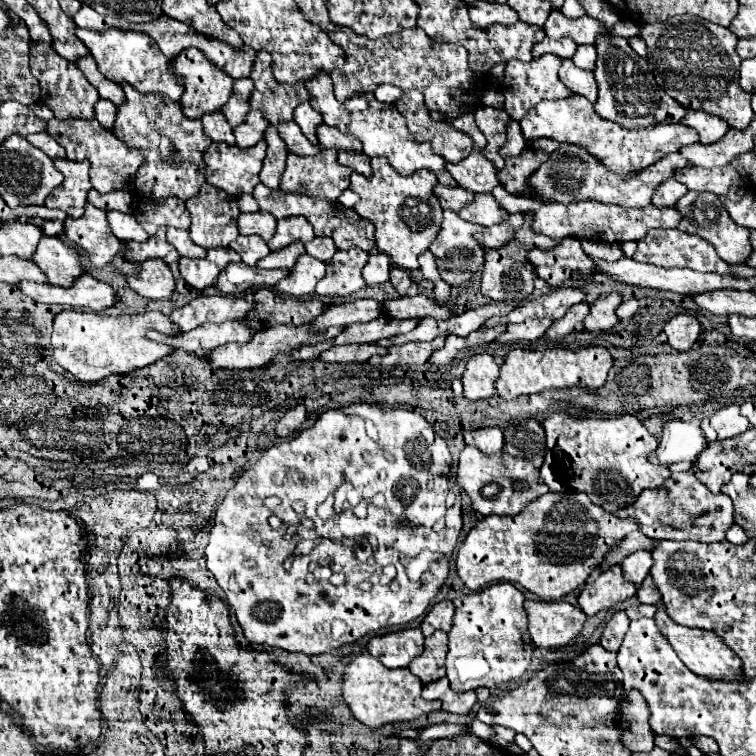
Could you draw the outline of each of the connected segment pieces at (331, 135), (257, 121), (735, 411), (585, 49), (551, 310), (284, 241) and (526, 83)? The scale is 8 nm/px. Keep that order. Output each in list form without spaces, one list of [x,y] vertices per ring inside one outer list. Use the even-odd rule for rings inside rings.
[[[320,125],[320,129],[316,129],[316,137],[318,137],[318,143],[322,147],[334,147],[334,149],[346,149],[346,151],[356,151],[360,153],[362,151],[362,145],[360,141],[350,135],[350,133],[342,133],[338,131],[336,127],[328,127],[328,125]]]
[[[250,109],[248,115],[244,117],[244,123],[234,127],[234,135],[236,135],[236,145],[246,149],[246,147],[252,147],[256,145],[262,137],[264,137],[264,131],[270,123],[264,119],[264,115],[256,109]]]
[[[738,405],[724,407],[724,409],[716,411],[710,419],[720,419],[720,425],[714,423],[714,427],[718,431],[718,441],[724,441],[724,439],[742,435],[750,427],[748,419],[744,415],[740,415],[740,407]]]
[[[580,45],[576,49],[576,55],[572,57],[572,61],[580,69],[594,71],[594,67],[596,67],[596,49],[594,49],[594,45]]]
[[[558,287],[558,289],[552,289],[550,293],[546,295],[540,295],[538,299],[534,301],[528,301],[526,305],[502,315],[502,317],[492,317],[488,319],[488,327],[494,327],[494,325],[500,325],[500,323],[522,323],[524,319],[528,317],[552,317],[554,321],[564,317],[566,311],[584,301],[586,299],[586,293],[580,291],[580,289],[574,289],[574,287]]]
[[[288,217],[288,219],[280,219],[274,237],[268,241],[268,247],[272,247],[272,251],[284,249],[294,241],[302,241],[308,243],[314,239],[314,231],[312,225],[304,219],[304,217]]]
[[[542,55],[540,59],[532,59],[530,63],[522,63],[522,61],[508,61],[506,65],[506,75],[500,83],[504,95],[506,95],[506,101],[504,101],[504,111],[520,121],[528,109],[532,109],[536,103],[540,103],[542,99],[564,99],[568,95],[572,95],[568,91],[568,87],[558,79],[558,69],[562,65],[562,59],[556,57],[556,55]]]

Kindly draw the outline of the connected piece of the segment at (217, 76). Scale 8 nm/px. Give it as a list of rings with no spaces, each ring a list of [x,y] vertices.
[[[194,47],[184,49],[174,59],[174,67],[176,67],[176,75],[180,75],[180,79],[184,79],[184,95],[180,97],[178,103],[180,103],[180,107],[184,111],[184,115],[188,115],[188,119],[200,119],[204,113],[218,111],[228,101],[228,97],[232,95],[234,79],[230,75],[226,75],[224,71],[220,71],[214,63],[210,63]]]

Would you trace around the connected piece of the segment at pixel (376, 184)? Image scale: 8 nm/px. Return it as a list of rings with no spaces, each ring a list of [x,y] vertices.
[[[384,157],[372,159],[372,171],[374,173],[368,179],[360,173],[350,175],[350,189],[360,195],[354,211],[376,225],[378,249],[386,253],[396,267],[414,271],[418,269],[418,255],[430,247],[440,231],[442,207],[432,195],[432,187],[438,183],[436,175],[428,169],[420,169],[408,177],[398,175]]]

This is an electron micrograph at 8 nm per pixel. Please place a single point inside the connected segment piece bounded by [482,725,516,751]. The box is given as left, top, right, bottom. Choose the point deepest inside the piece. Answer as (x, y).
(502, 739)

